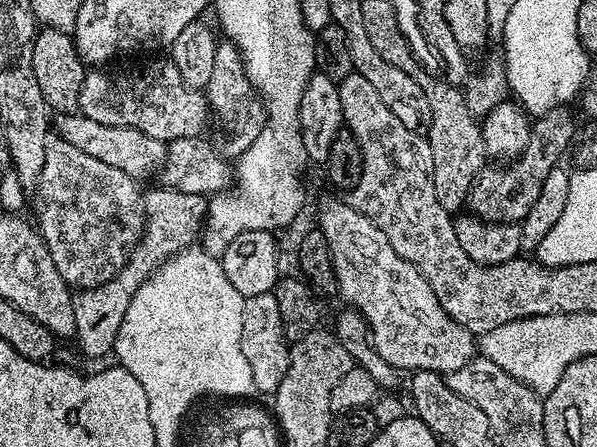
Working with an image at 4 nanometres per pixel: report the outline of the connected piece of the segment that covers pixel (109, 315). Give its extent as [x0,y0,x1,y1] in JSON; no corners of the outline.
[74,188,208,359]

